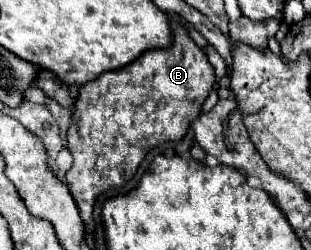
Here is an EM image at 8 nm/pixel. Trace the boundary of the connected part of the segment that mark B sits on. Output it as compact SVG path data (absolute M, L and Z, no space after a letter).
M171 18L173 44L169 48L155 48L143 52L135 62L127 64L121 70L105 72L99 78L81 86L73 122L67 130L67 148L73 156L73 166L67 174L71 184L71 194L77 202L81 218L85 222L87 232L93 230L93 204L99 194L113 186L123 186L139 168L145 154L165 140L181 140L189 128L189 124L201 114L201 106L207 100L209 92L215 84L215 70L207 60L207 54L191 40L187 28Z

